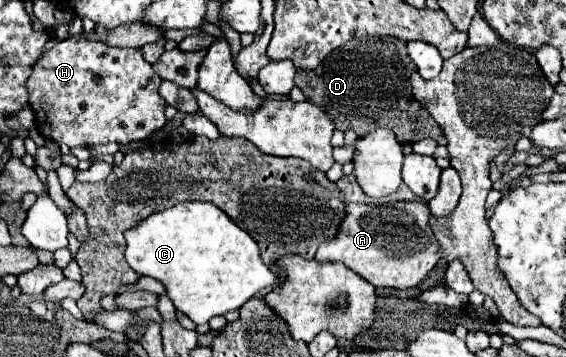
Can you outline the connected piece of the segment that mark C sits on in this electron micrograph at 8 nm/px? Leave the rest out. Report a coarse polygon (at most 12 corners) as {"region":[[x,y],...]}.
{"region":[[211,202],[125,232],[125,260],[195,324],[277,278]]}

